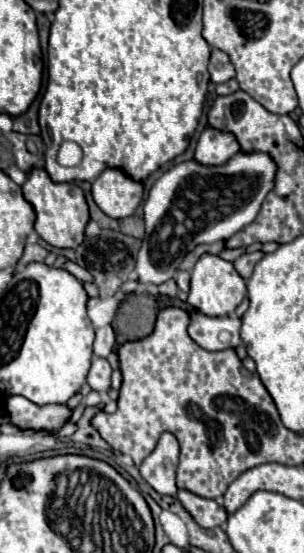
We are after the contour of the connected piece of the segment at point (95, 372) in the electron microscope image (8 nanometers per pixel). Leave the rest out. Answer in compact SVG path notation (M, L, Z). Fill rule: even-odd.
M94 356L90 372L88 372L90 388L98 390L98 392L108 392L110 390L110 374L112 374L112 368L110 368L108 360Z

